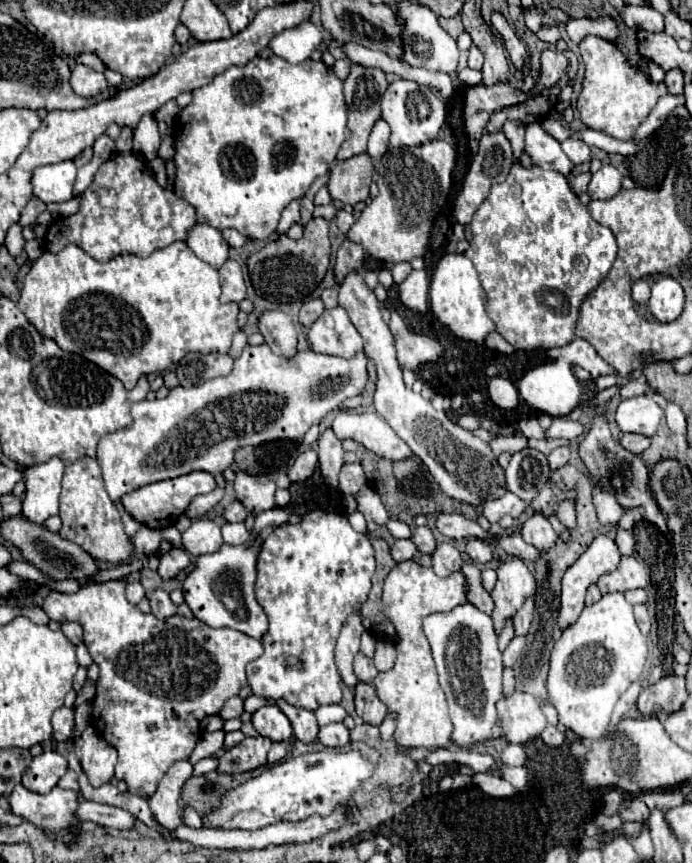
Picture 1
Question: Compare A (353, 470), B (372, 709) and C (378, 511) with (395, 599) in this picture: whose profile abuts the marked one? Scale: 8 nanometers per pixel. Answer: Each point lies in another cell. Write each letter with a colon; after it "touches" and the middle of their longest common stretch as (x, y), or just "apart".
A: apart
B: touches (379, 698)
C: apart

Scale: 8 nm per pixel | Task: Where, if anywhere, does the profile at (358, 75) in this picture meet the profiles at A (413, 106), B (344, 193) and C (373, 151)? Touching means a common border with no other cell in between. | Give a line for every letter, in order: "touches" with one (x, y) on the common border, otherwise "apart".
A: touches (381, 100)
B: touches (351, 156)
C: touches (370, 133)

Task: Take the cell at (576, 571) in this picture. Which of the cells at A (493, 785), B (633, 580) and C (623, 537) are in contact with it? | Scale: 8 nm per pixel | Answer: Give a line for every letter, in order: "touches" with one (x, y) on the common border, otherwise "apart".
A: apart
B: touches (611, 570)
C: touches (617, 546)

